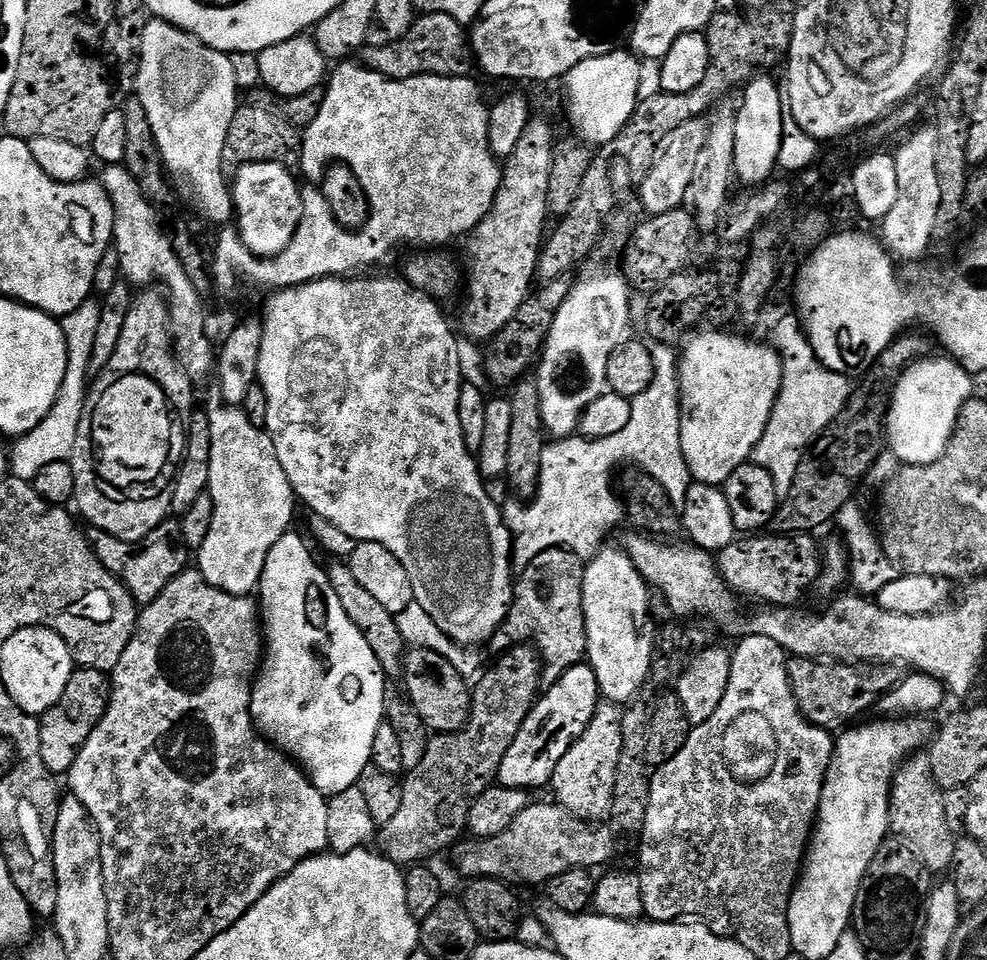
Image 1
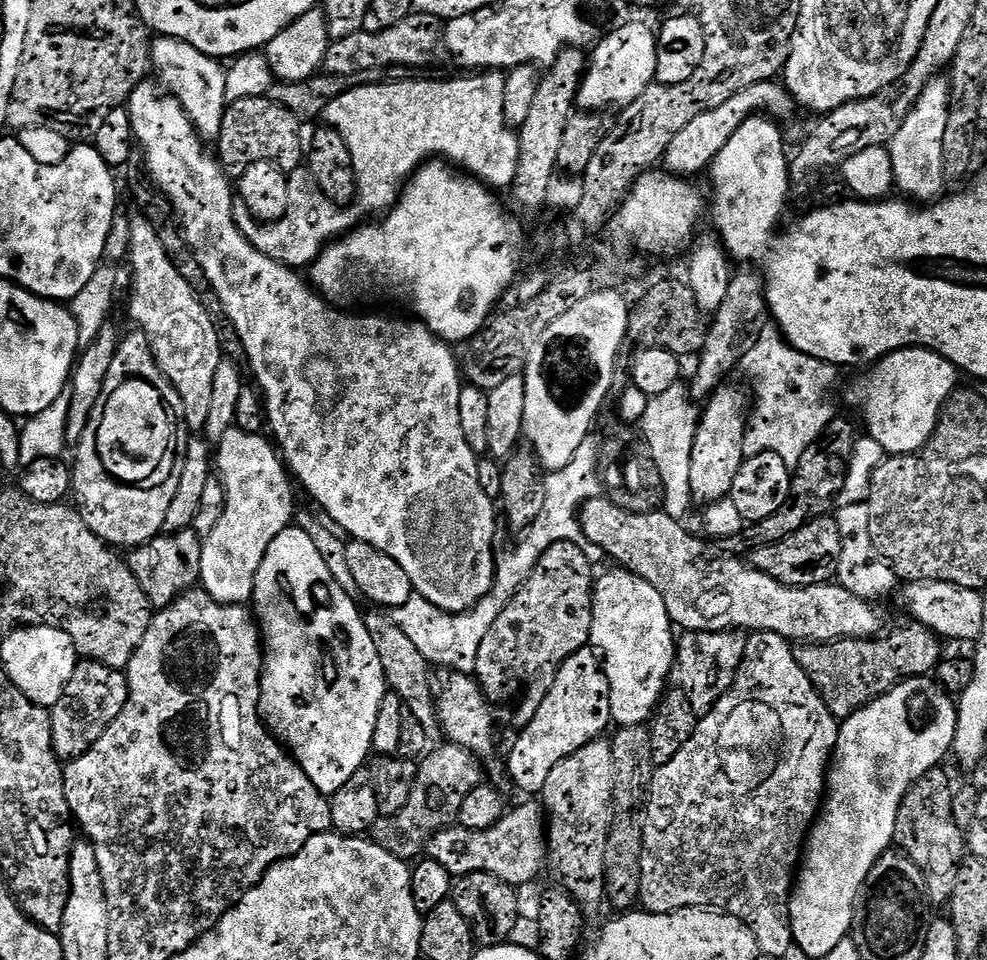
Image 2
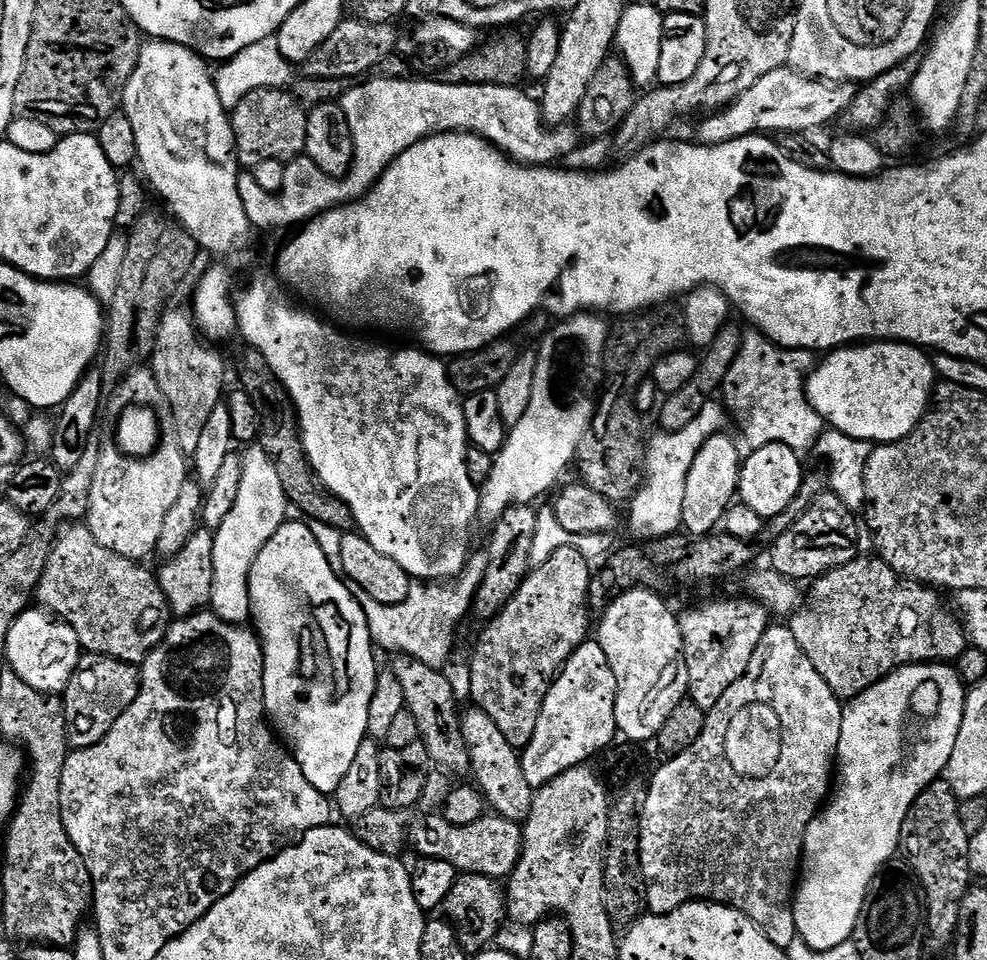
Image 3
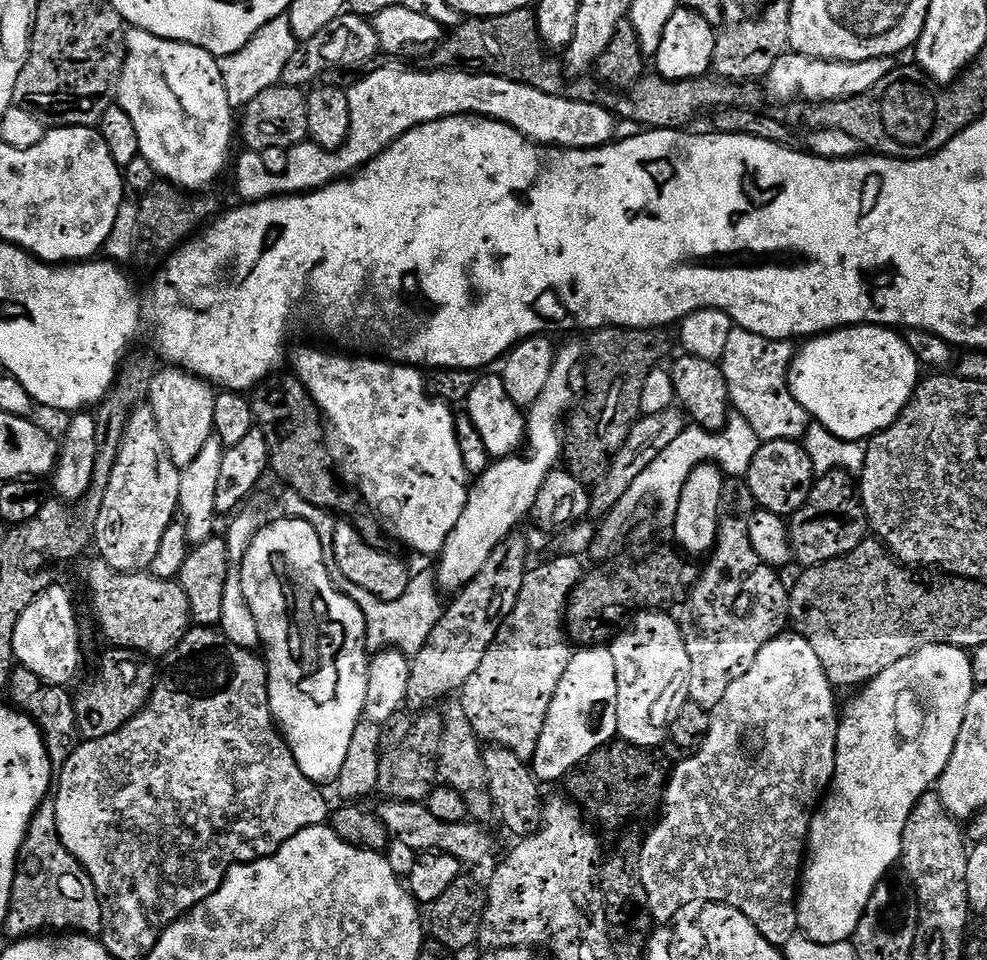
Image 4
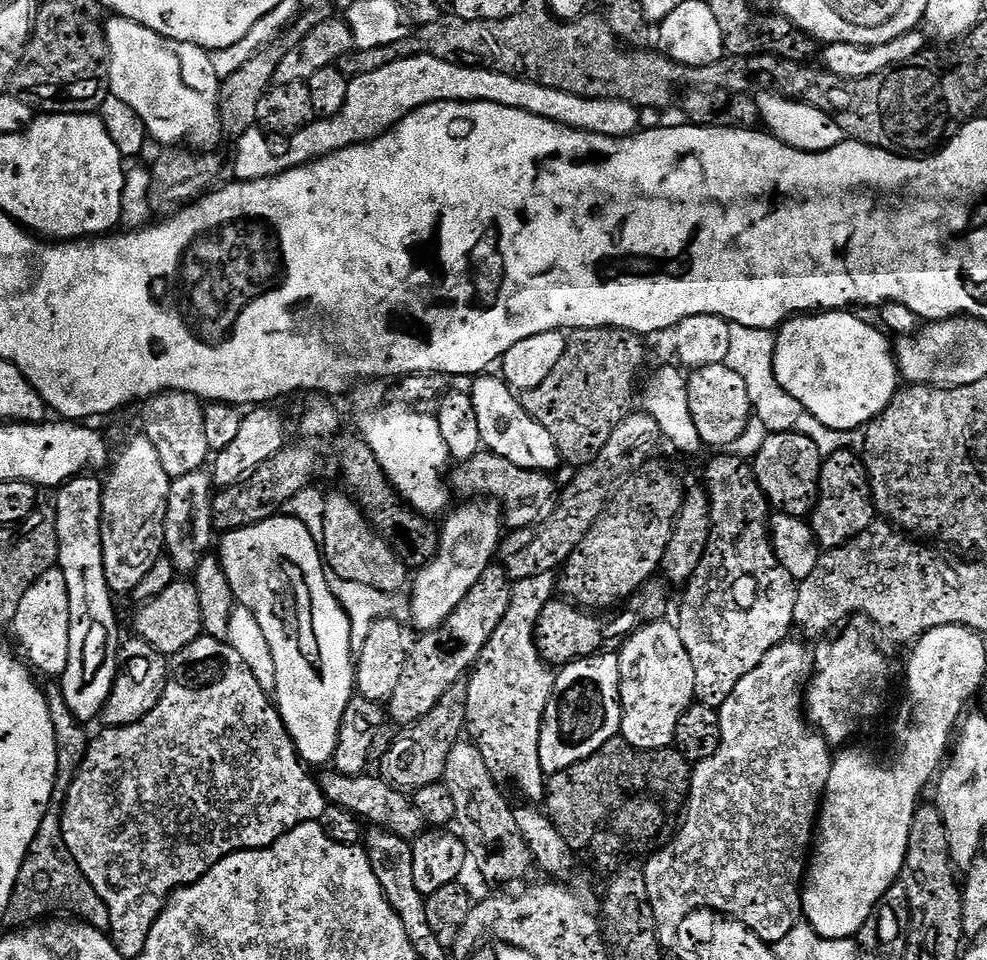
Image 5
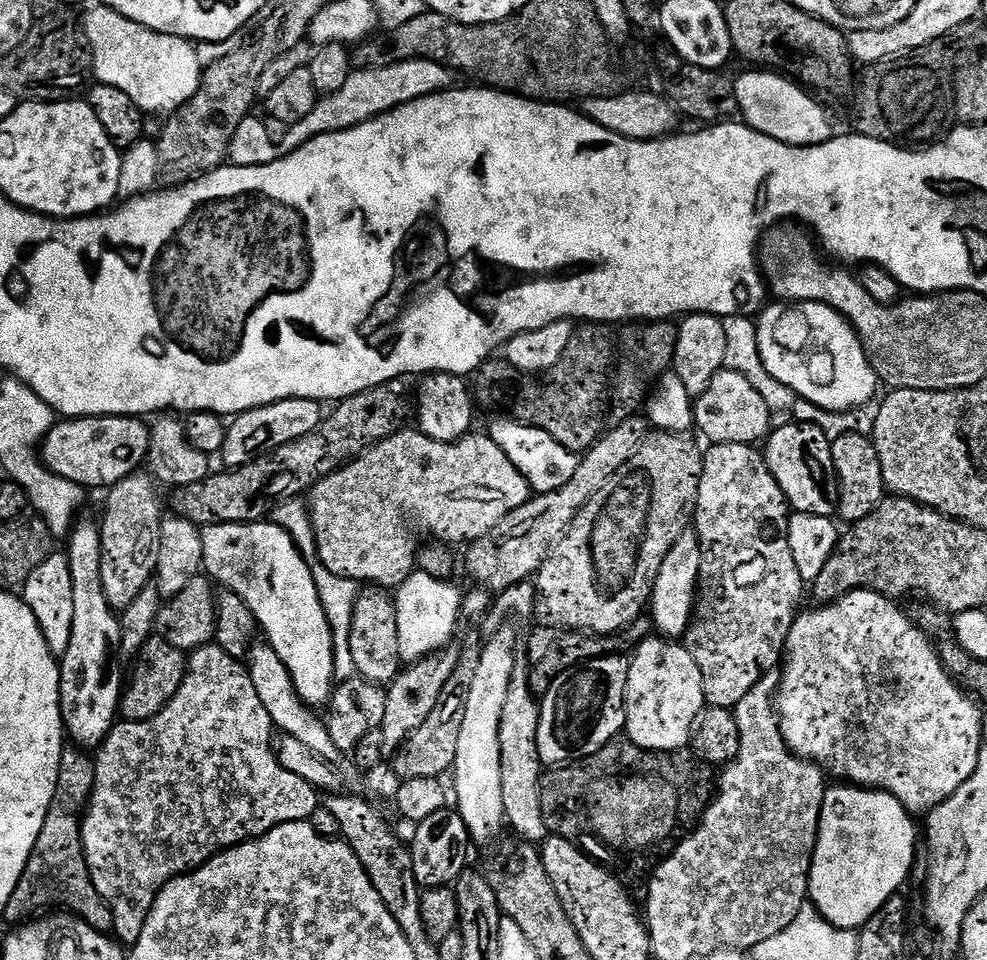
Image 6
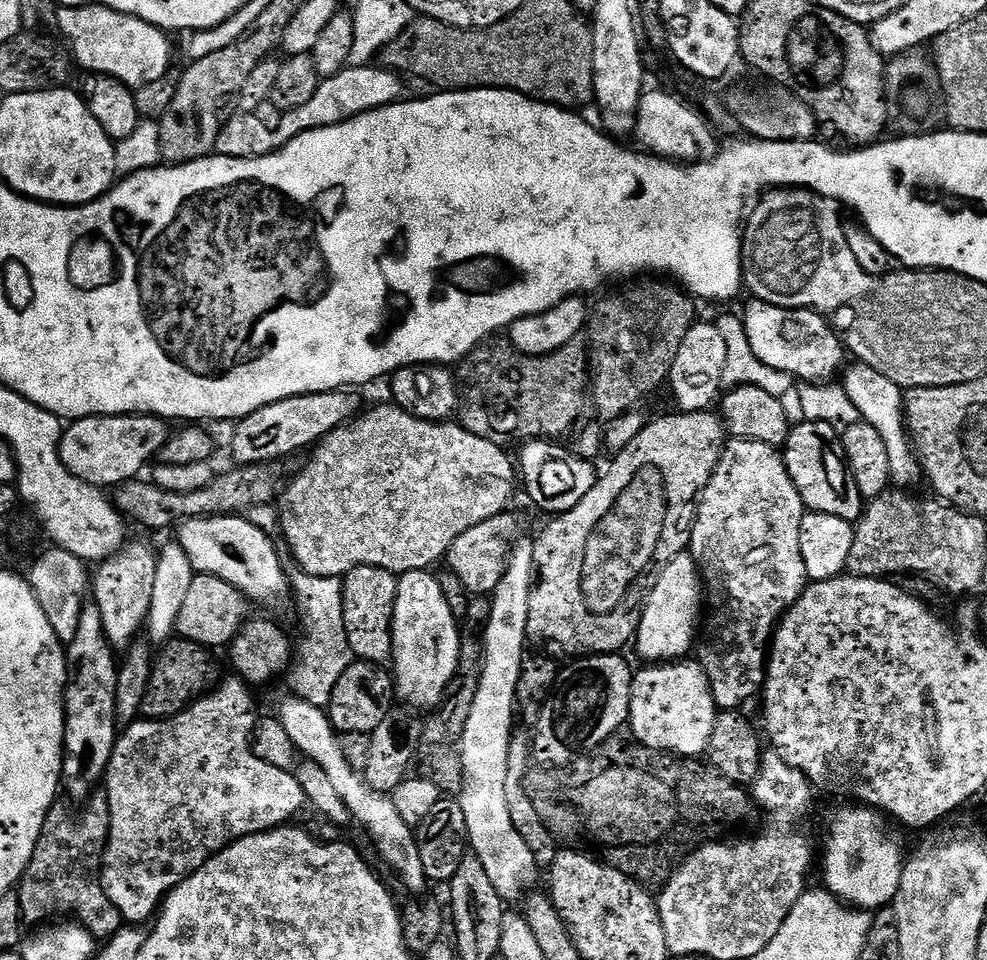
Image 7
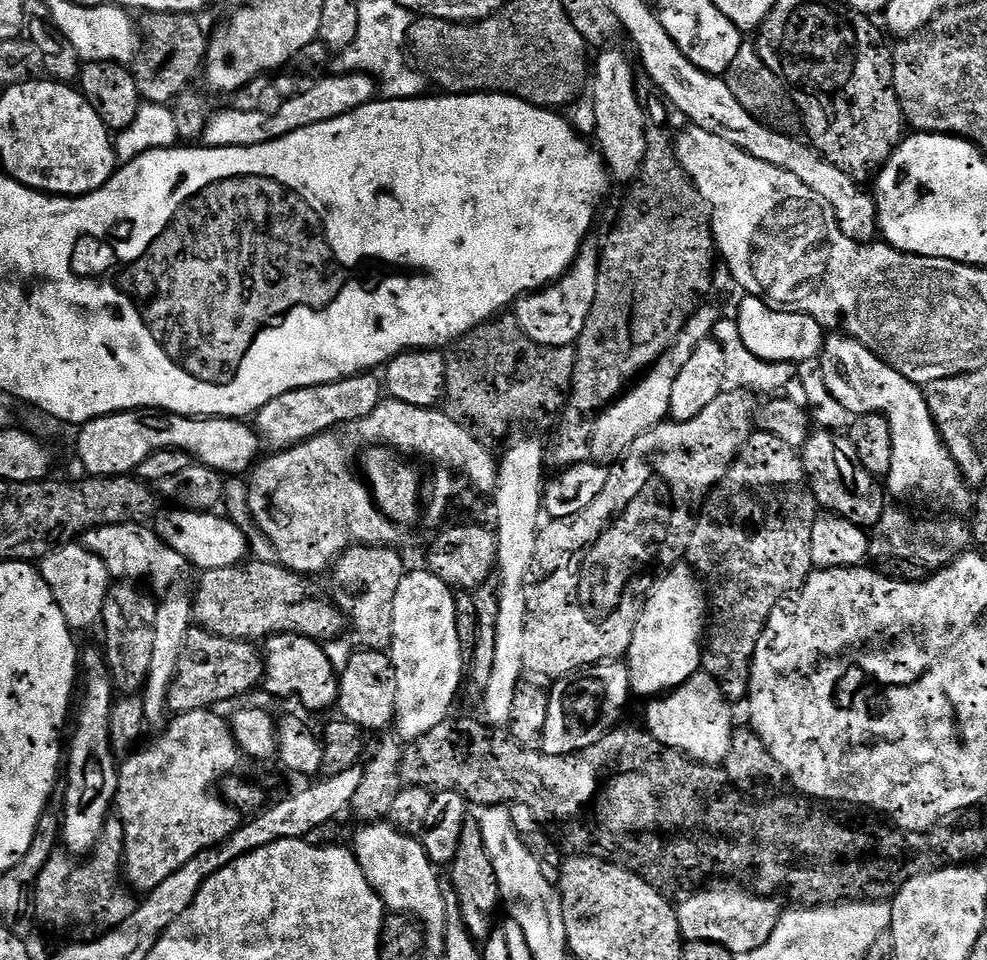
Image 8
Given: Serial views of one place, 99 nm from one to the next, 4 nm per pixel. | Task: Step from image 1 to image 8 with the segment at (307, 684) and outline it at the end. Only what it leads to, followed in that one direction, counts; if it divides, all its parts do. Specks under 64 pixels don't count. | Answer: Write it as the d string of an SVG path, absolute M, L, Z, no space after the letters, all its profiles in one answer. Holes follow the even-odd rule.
M172 506L169 512L157 511L154 531L162 542L166 542L166 546L170 546L170 550L178 550L193 569L232 568L249 555L248 540L234 522L216 514L212 510L193 512L191 508Z

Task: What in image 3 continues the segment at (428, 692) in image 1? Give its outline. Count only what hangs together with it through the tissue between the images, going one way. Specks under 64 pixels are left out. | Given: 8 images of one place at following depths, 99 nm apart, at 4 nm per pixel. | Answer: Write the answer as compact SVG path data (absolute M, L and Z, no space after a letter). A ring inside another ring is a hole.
M475 706L469 707L461 715L462 738L466 738L466 750L470 754L470 776L480 793L484 796L484 803L495 815L506 818L510 822L523 825L532 809L534 789L530 782L526 782L526 774L522 770L521 753L506 737L494 718Z

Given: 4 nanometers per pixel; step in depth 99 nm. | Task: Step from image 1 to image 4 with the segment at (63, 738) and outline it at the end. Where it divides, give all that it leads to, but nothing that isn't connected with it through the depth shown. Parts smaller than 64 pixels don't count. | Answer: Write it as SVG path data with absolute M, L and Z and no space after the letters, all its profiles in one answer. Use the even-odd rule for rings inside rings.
M115 646L107 649L109 652L100 660L100 669L96 672L96 681L88 684L81 690L80 696L75 697L76 721L78 730L84 740L97 740L106 738L106 734L114 734L126 726L139 714L152 697L156 689L158 668L154 665L153 657L145 656L132 648L118 648Z

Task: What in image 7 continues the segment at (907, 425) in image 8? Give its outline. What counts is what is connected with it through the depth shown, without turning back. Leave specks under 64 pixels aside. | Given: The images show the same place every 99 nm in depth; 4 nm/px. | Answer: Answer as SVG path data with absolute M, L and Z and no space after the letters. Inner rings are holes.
M852 362L843 369L842 387L850 398L850 402L857 407L863 423L874 426L882 434L882 440L886 442L886 454L890 454L890 474L892 484L896 486L908 486L917 479L921 479L920 462L914 455L914 449L910 443L908 429L904 422L904 392L890 378L882 378L878 370L870 370L870 366L859 362Z

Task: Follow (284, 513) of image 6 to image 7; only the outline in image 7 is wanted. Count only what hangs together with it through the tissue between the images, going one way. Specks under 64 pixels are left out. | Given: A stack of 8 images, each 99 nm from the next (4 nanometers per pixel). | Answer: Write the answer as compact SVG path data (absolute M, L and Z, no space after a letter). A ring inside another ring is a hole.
M273 503L252 507L246 513L246 519L262 529L274 541L280 565L286 574L289 589L293 598L294 596L296 598L304 622L304 630L296 646L296 661L292 670L285 673L284 682L295 699L306 701L315 708L325 709L339 678L342 678L342 674L356 660L353 651L350 650L345 630L343 581L335 576L316 576L302 571L300 564L293 557L287 540L283 539L279 509Z

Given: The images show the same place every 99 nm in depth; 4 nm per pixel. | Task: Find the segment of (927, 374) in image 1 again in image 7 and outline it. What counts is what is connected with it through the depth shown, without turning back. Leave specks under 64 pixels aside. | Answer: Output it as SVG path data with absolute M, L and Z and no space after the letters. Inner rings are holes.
M755 298L749 301L748 309L742 312L746 338L750 338L754 354L766 366L784 373L785 377L797 376L800 382L817 385L831 381L831 376L845 367L846 349L836 329L820 313L808 308L779 308Z

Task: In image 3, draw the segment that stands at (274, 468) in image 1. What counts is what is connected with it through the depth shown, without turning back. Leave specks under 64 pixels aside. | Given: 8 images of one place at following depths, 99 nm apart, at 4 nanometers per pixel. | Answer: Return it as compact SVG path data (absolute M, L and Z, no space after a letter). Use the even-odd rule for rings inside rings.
M248 446L242 452L242 487L238 490L238 499L234 502L234 510L214 530L214 590L212 591L211 611L218 618L222 618L228 624L239 624L241 626L249 623L252 615L252 603L250 602L250 570L254 566L254 558L274 538L277 530L286 523L287 506L286 490L282 490L282 482L278 479L278 470L274 470L274 462L258 446Z

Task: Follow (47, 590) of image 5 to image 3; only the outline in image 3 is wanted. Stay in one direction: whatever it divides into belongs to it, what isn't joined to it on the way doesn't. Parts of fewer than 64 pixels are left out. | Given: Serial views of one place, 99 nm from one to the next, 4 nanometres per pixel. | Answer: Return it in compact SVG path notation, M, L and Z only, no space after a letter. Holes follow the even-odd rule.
M47 611L23 612L14 622L14 626L10 626L6 642L7 667L15 670L22 682L34 686L34 690L49 694L63 693L76 672L81 655L78 634L74 634L71 626Z

